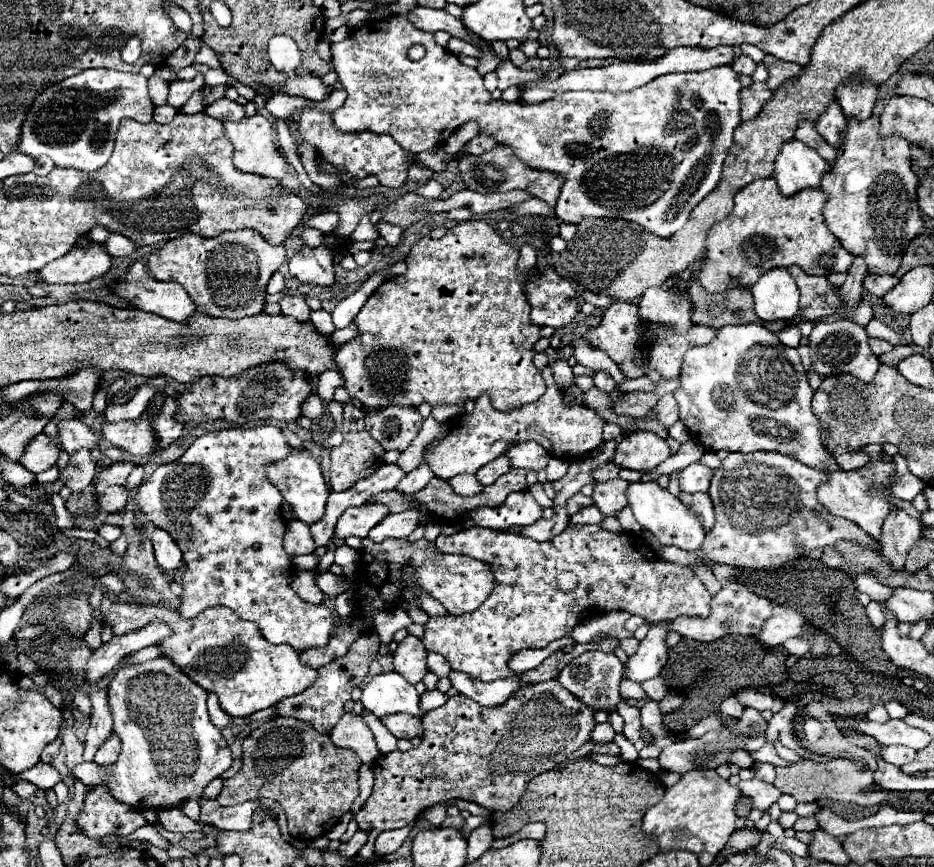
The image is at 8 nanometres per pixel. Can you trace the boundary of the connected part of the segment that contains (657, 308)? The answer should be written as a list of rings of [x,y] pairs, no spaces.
[[[668,287],[646,289],[638,305],[640,305],[640,315],[648,321],[674,325],[678,333],[686,333],[692,327],[690,299]]]

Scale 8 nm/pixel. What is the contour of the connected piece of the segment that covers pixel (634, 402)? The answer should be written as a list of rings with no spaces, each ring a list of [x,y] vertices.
[[[674,379],[674,381],[658,381],[656,387],[652,391],[648,391],[648,393],[644,393],[644,391],[632,391],[632,393],[622,395],[620,399],[616,399],[612,403],[612,411],[616,415],[644,417],[658,403],[658,399],[662,395],[672,393],[676,387],[678,387],[678,379]]]

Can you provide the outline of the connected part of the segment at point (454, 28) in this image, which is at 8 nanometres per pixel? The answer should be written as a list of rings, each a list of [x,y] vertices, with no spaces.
[[[416,5],[412,7],[408,13],[406,13],[408,21],[412,21],[412,25],[416,25],[418,29],[424,29],[424,31],[430,31],[430,33],[436,33],[440,29],[448,31],[452,37],[460,37],[460,39],[466,39],[474,45],[480,45],[482,41],[476,39],[476,35],[470,35],[464,27],[462,27],[462,21],[448,15],[446,11],[442,9],[428,9],[428,7],[422,7],[422,5]]]

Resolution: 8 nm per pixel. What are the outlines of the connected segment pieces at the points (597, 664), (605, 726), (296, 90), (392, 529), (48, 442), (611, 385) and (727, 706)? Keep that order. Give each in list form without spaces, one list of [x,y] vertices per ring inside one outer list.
[[[588,651],[578,657],[574,657],[558,675],[558,681],[562,687],[566,687],[572,695],[580,697],[586,705],[596,707],[596,709],[606,709],[606,711],[616,711],[616,705],[620,701],[618,693],[618,683],[622,679],[624,665],[618,661],[614,653],[602,653],[602,651]]]
[[[600,723],[600,725],[596,725],[594,727],[594,731],[592,731],[592,739],[596,741],[596,743],[610,743],[612,739],[614,739],[614,729],[612,729],[612,725],[610,723]]]
[[[312,75],[288,77],[282,91],[288,93],[288,95],[300,95],[300,97],[314,99],[314,101],[322,101],[322,99],[328,97],[328,87],[322,83],[322,79],[316,79]]]
[[[416,509],[402,511],[396,515],[384,517],[380,525],[374,525],[368,533],[368,539],[372,541],[384,541],[384,539],[404,539],[408,537],[416,527],[420,525],[420,513]]]
[[[44,431],[38,433],[26,447],[24,455],[20,457],[20,463],[30,469],[32,473],[42,473],[46,469],[50,469],[52,465],[56,465],[58,455],[62,453],[62,445],[52,441]]]
[[[596,371],[596,375],[594,375],[594,385],[596,385],[600,391],[604,391],[604,393],[612,393],[612,391],[616,389],[614,379],[612,379],[606,371]]]
[[[728,697],[728,699],[724,699],[724,701],[722,701],[720,711],[722,711],[724,715],[728,715],[728,717],[736,717],[736,719],[738,719],[738,717],[742,715],[744,707],[738,703],[738,699],[736,699],[736,697]]]

